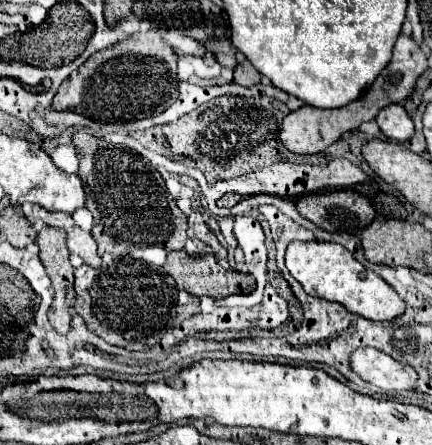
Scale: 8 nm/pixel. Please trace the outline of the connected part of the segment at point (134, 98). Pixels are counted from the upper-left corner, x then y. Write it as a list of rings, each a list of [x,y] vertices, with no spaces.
[[[148,30],[144,34],[134,34],[124,42],[118,42],[106,50],[90,56],[78,70],[74,70],[58,88],[52,108],[54,110],[70,110],[78,112],[96,122],[132,122],[138,118],[150,116],[158,106],[170,106],[178,96],[178,80],[176,80],[176,58],[168,44],[162,42],[158,30]]]

